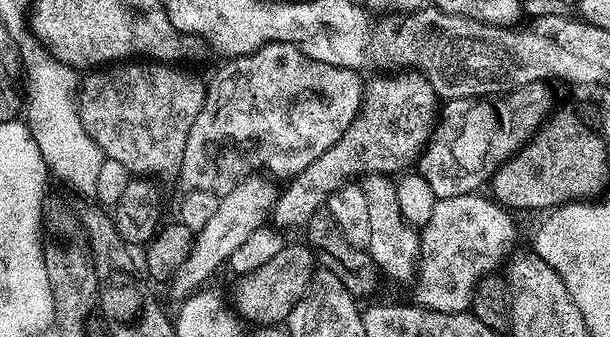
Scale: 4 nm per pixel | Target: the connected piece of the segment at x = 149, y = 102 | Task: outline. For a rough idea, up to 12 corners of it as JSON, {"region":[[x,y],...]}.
{"region":[[170,63],[81,78],[80,123],[132,175],[175,172],[206,90]]}

